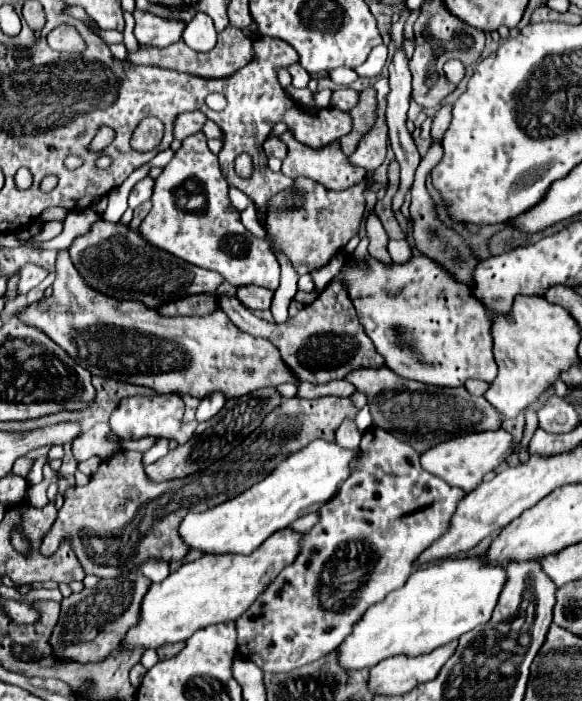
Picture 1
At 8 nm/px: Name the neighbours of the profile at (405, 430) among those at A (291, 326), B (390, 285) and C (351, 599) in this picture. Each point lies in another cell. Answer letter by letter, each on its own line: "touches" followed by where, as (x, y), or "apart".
A: touches (344, 376)
B: touches (416, 380)
C: touches (397, 438)

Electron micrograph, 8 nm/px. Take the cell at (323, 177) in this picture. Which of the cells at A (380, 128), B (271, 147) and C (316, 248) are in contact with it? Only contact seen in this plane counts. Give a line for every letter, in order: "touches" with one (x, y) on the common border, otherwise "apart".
A: touches (355, 165)
B: touches (284, 145)
C: touches (325, 187)

